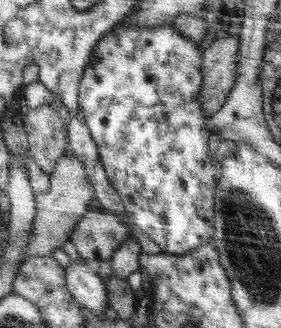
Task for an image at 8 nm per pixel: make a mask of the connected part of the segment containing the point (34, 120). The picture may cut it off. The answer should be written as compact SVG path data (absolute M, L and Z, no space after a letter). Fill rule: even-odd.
M50 105L29 109L23 119L30 160L46 174L52 174L66 150L66 124L58 122L58 112Z

